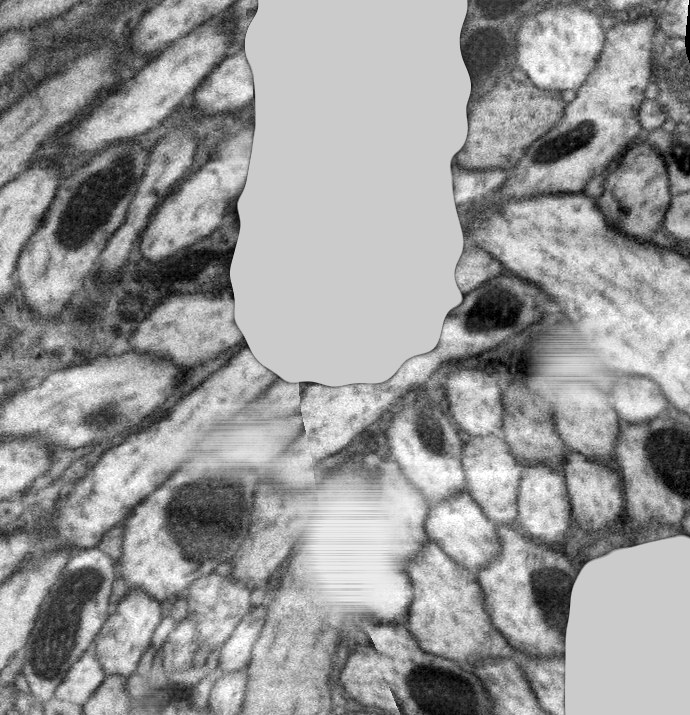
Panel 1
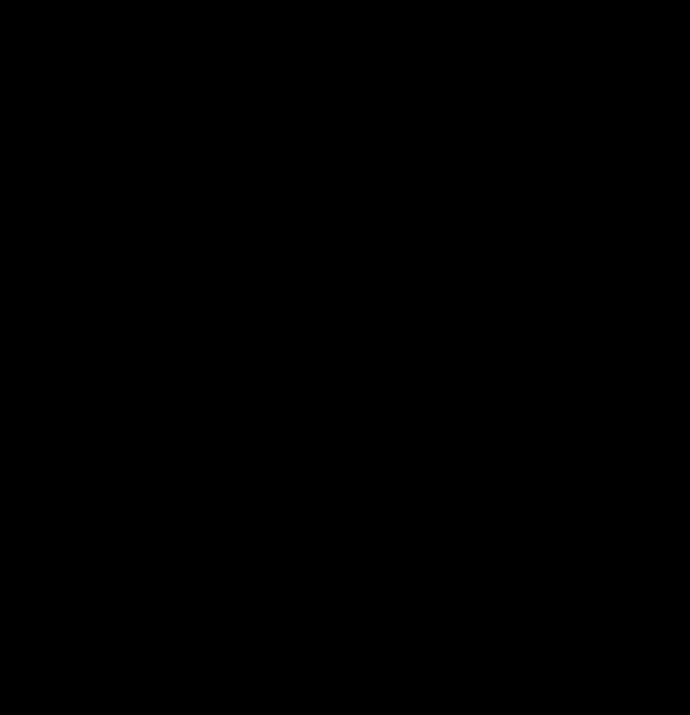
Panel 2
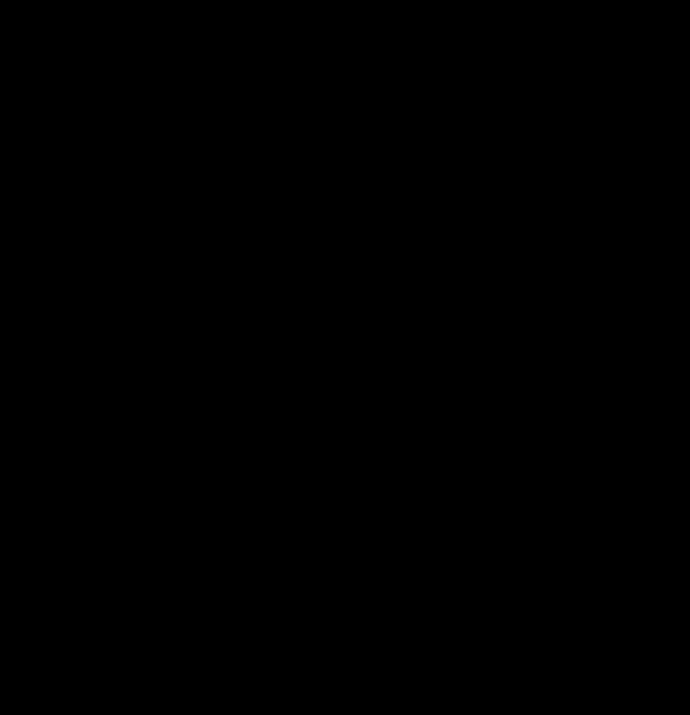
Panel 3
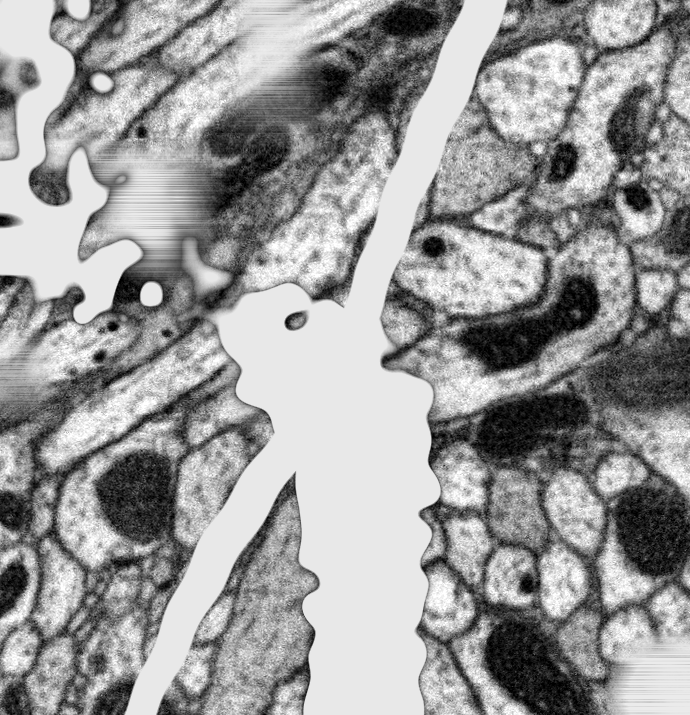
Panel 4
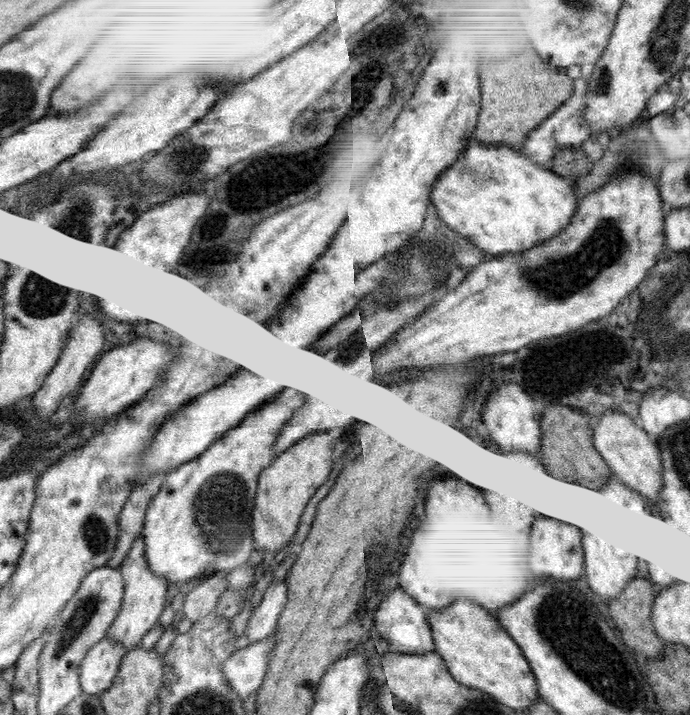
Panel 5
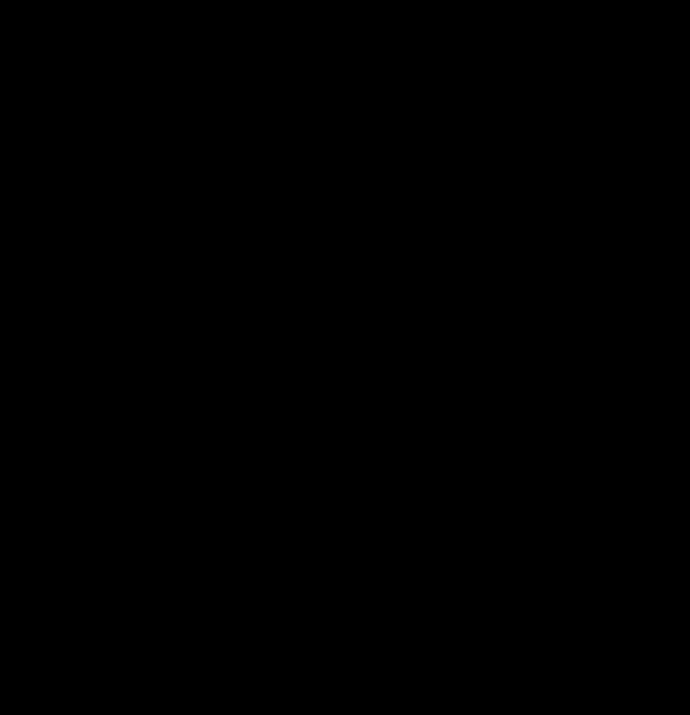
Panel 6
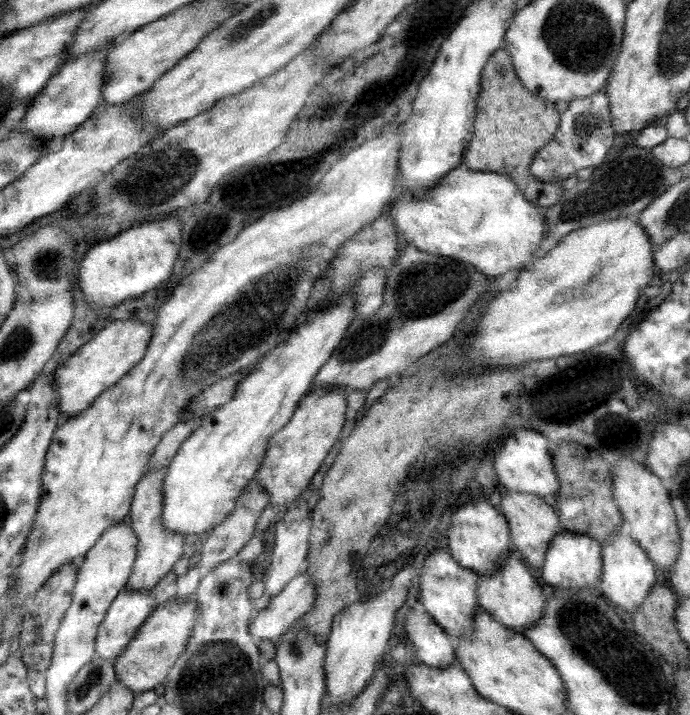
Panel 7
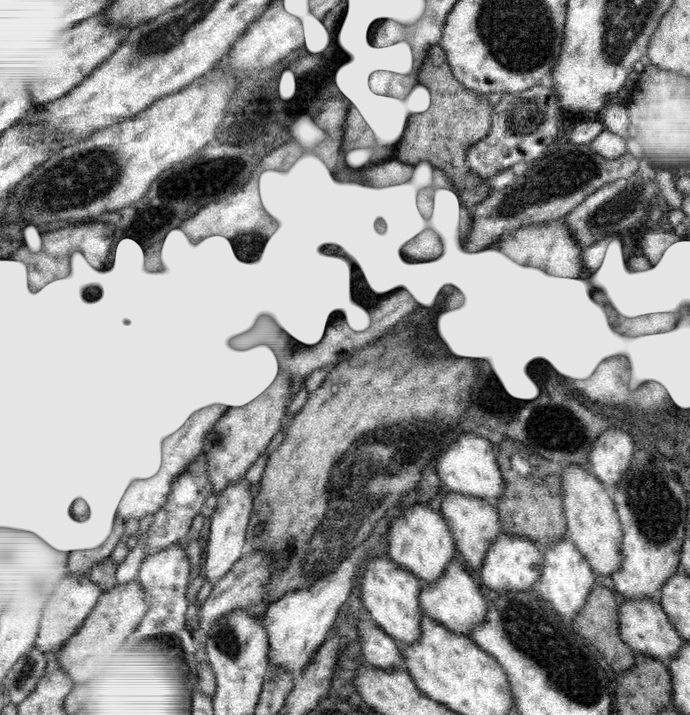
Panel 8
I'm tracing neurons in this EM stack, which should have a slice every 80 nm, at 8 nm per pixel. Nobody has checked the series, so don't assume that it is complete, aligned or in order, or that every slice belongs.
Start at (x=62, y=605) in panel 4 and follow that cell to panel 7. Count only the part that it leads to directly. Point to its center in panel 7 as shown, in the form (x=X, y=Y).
(x=160, y=550)

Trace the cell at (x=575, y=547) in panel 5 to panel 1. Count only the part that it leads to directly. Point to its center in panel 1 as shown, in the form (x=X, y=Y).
(x=543, y=510)

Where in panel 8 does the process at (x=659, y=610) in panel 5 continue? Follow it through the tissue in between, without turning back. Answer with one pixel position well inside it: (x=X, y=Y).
(x=644, y=629)

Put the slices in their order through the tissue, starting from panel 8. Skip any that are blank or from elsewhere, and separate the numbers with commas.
8, 7, 5, 4, 1

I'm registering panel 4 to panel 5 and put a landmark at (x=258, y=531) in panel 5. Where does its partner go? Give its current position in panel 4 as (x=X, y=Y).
(x=179, y=513)

